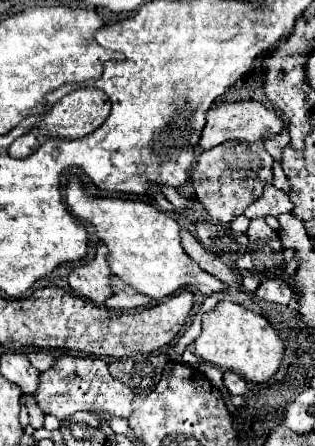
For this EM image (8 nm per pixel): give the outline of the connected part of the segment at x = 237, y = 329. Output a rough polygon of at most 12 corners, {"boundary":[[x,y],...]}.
{"boundary":[[233,302],[203,314],[201,360],[267,382],[285,342],[265,316]]}

